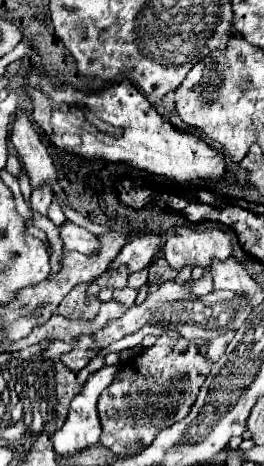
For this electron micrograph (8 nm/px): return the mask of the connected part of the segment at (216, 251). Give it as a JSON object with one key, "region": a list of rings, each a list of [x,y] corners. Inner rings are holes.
{"region":[[[174,227],[166,233],[164,259],[172,269],[202,267],[208,269],[214,259],[224,261],[230,257],[230,233],[222,229],[190,229]]]}

